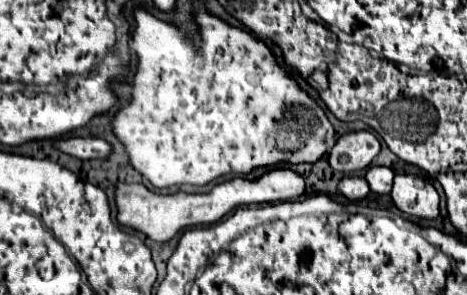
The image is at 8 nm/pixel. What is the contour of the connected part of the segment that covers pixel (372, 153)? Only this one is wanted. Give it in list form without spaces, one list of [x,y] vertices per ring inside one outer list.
[[[351,132],[335,142],[333,150],[329,152],[329,164],[337,172],[351,174],[369,168],[377,154],[379,142],[371,132]]]

